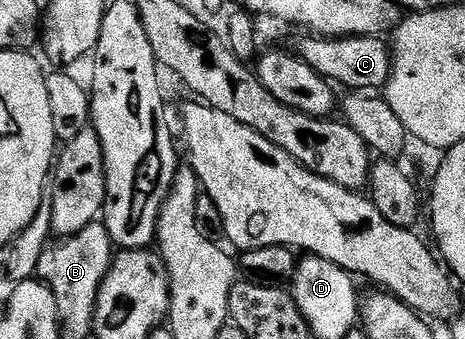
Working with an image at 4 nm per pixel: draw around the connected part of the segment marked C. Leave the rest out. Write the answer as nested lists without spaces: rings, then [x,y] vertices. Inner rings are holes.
[[[351,34],[344,38],[309,37],[296,47],[296,53],[304,60],[304,64],[308,64],[308,68],[312,68],[327,82],[337,84],[339,87],[340,85],[347,86],[346,90],[350,92],[378,92],[385,87],[387,79],[390,78],[392,52],[387,43],[386,46],[382,43],[381,37],[372,34]]]

